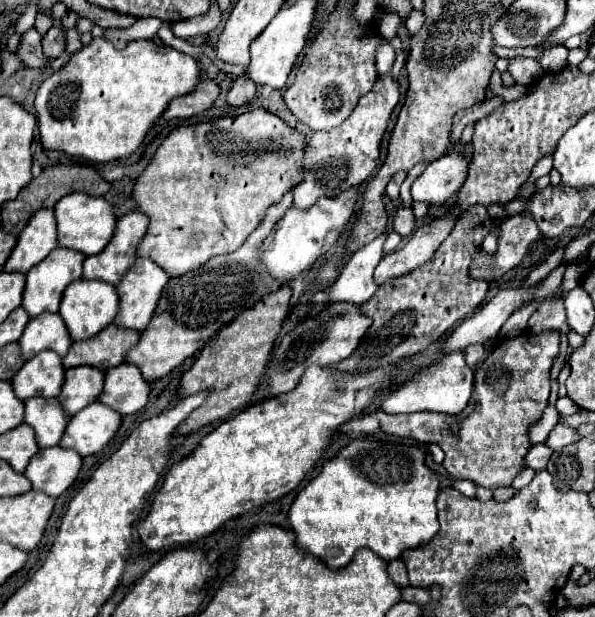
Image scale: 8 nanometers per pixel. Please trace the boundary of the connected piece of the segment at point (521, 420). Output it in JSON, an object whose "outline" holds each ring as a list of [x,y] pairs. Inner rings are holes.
{"outline":[[[525,331],[515,339],[497,339],[497,345],[493,347],[491,357],[481,365],[475,377],[475,409],[469,417],[461,421],[461,427],[457,433],[449,429],[449,425],[455,421],[455,417],[441,417],[441,413],[409,413],[389,414],[385,411],[377,411],[375,417],[381,423],[381,429],[395,437],[411,437],[419,443],[437,443],[445,451],[443,467],[449,471],[453,479],[469,479],[475,485],[481,485],[485,489],[495,487],[509,487],[513,479],[527,469],[525,455],[531,447],[529,441],[529,427],[541,419],[543,409],[547,407],[549,399],[549,373],[553,359],[559,355],[559,343],[561,335],[557,331],[543,331],[539,335]]]}

